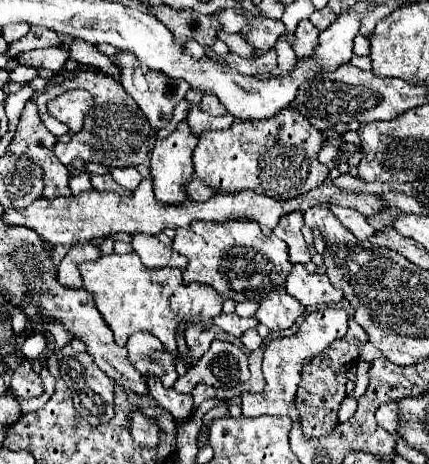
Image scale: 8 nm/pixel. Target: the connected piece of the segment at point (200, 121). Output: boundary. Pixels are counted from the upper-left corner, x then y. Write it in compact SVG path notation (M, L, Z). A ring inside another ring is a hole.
M190 106L188 112L186 112L186 124L188 128L192 130L192 134L198 138L204 130L222 130L222 128L230 128L232 122L236 118L230 118L230 114L224 114L220 118L216 116L210 116L206 112L202 112L198 106Z

